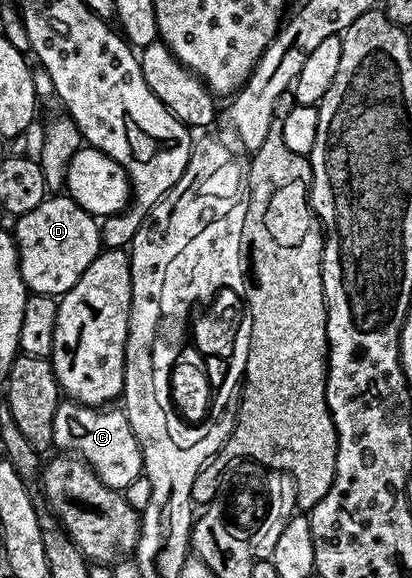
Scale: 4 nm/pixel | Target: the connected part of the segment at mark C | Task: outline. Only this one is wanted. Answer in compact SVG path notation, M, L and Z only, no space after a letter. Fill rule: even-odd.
M70 399L60 400L53 415L53 445L56 450L74 451L78 454L95 470L101 483L110 489L126 491L133 479L144 476L141 447L138 446L123 411L103 412L107 411L81 405Z

